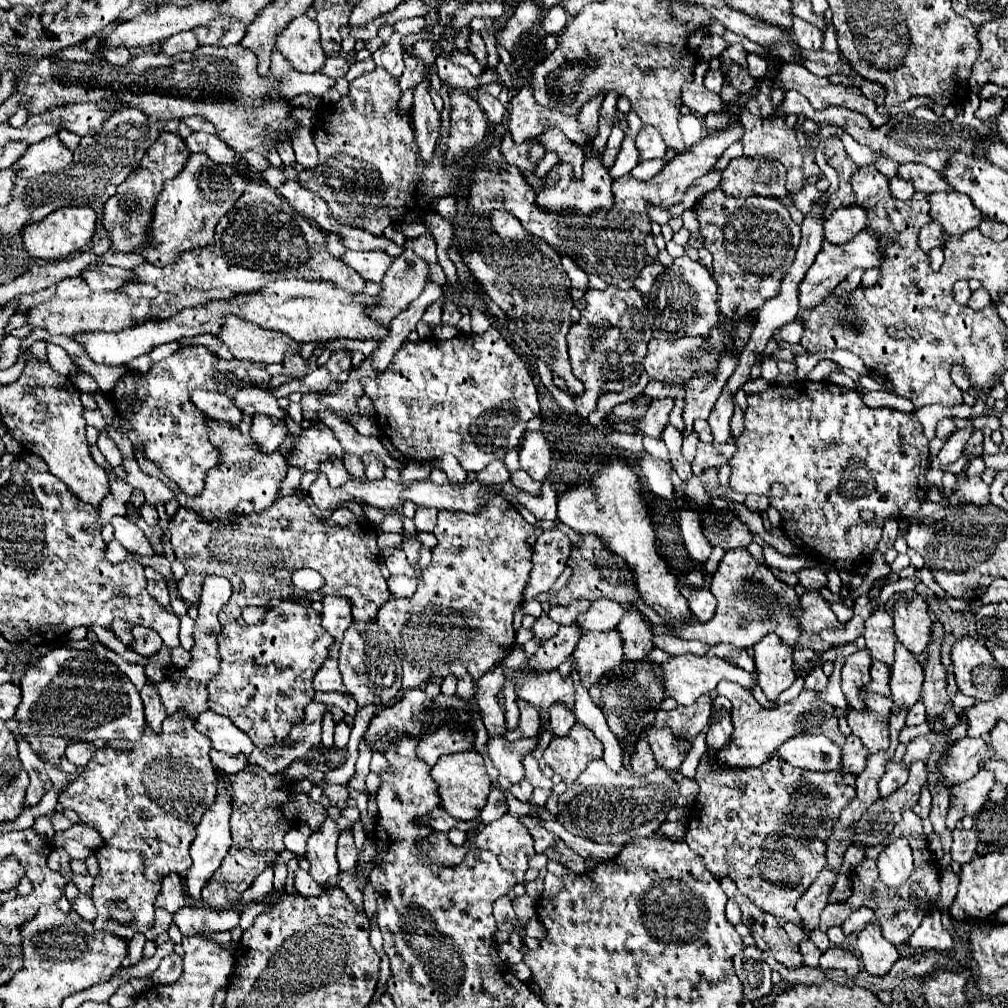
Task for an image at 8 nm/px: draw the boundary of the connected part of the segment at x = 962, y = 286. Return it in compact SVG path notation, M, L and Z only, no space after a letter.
M964 280L956 282L956 284L954 284L954 300L956 300L958 304L966 306L968 298L970 298L970 288L968 288L968 282L964 282Z

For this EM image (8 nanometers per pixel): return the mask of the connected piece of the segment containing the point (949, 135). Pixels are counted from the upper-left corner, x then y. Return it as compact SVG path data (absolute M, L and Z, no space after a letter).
M788 90L784 96L784 104L780 106L780 114L798 114L798 116L806 116L814 122L818 122L820 126L838 126L844 132L848 132L860 146L868 146L874 152L898 162L898 164L906 164L906 162L920 162L930 166L932 170L940 170L944 168L944 164L948 162L948 156L952 156L952 152L974 152L974 146L978 142L982 142L984 138L976 134L974 128L968 126L952 126L952 122L948 122L944 116L938 116L934 110L922 106L916 108L914 112L900 112L896 116L890 116L890 120L880 126L880 128L872 128L870 120L854 110L846 110L846 108L824 108L820 112L816 112L810 104L806 96L800 96L800 92L792 92Z

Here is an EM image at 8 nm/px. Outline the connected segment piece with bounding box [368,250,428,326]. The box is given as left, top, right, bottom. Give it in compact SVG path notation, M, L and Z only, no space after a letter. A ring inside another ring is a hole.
M404 250L400 260L394 260L386 270L382 288L378 292L374 308L368 312L378 324L390 326L390 320L396 318L408 304L420 296L424 284L428 282L428 264L416 258L412 250Z

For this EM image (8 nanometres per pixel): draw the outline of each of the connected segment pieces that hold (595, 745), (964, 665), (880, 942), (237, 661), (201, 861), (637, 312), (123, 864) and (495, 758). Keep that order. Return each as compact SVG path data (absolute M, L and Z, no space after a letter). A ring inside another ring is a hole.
M574 724L564 738L554 736L544 750L544 762L560 774L568 786L580 776L588 762L598 758L602 758L600 740L596 740L584 724Z
M970 636L952 646L952 666L960 692L974 700L992 700L1006 690L1000 664L988 648Z
M868 924L860 934L858 934L858 950L864 962L864 970L872 976L884 976L890 972L892 964L900 958L894 944L888 944L880 936L880 928L876 924Z
M286 600L268 610L260 624L224 624L218 634L220 668L218 674L208 682L208 708L216 714L230 718L236 728L250 736L258 750L264 752L268 746L282 746L292 726L304 720L304 708L312 702L316 694L312 678L328 658L328 648L332 644L334 638L320 626L320 612L316 612L312 606L300 606Z
M218 780L218 792L216 792L216 800L214 804L204 812L200 824L196 826L196 838L190 844L190 856L192 856L192 866L186 870L186 886L188 886L188 894L192 900L200 902L200 892L204 888L204 884L208 882L208 878L212 876L212 872L220 866L220 862L224 860L228 848L230 848L230 816L232 816L232 798L228 794L228 790L224 788L224 782Z
M608 286L606 290L588 290L584 298L586 298L586 308L582 312L582 318L568 332L568 348L570 348L568 352L570 352L572 372L586 386L586 392L582 396L576 396L574 400L576 414L580 420L586 420L588 414L596 410L596 402L600 394L604 394L604 384L606 384L604 368L608 368L604 352L608 348L620 352L620 356L624 356L622 366L626 366L630 362L638 362L640 358L644 358L644 348L652 338L652 332L646 324L646 306L642 302L640 292Z
M102 846L96 850L100 864L100 874L94 878L92 900L98 910L92 922L98 930L116 934L120 938L132 938L136 932L146 932L154 924L154 900L160 892L160 882L150 882L144 876L144 860L140 852L124 852L112 846Z
M492 736L488 738L488 756L492 764L498 768L500 776L508 778L512 784L520 782L524 778L524 766L522 758L536 748L538 740L526 738L508 742L506 736Z

